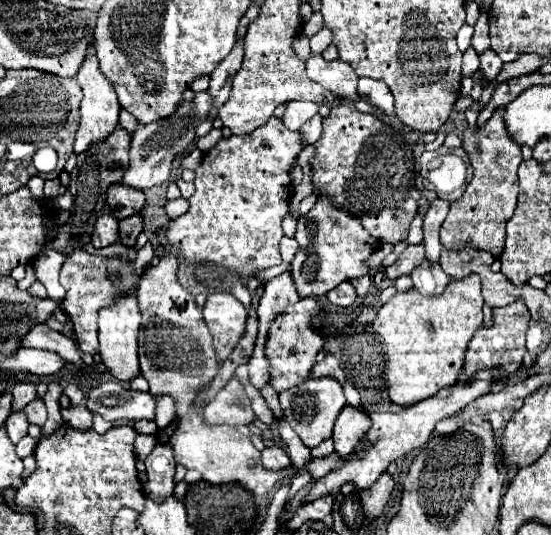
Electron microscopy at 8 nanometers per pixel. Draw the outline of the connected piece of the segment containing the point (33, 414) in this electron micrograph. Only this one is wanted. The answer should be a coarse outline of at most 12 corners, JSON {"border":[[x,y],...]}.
{"border":[[33,399],[25,407],[31,425],[47,421],[47,409],[41,399]]}

